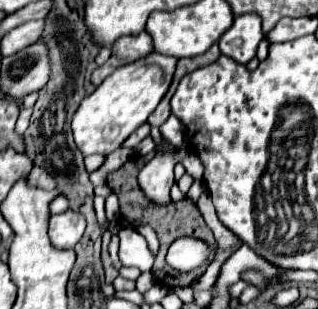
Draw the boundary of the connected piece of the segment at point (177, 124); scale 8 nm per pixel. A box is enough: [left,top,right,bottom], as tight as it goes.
[159,115,185,147]

